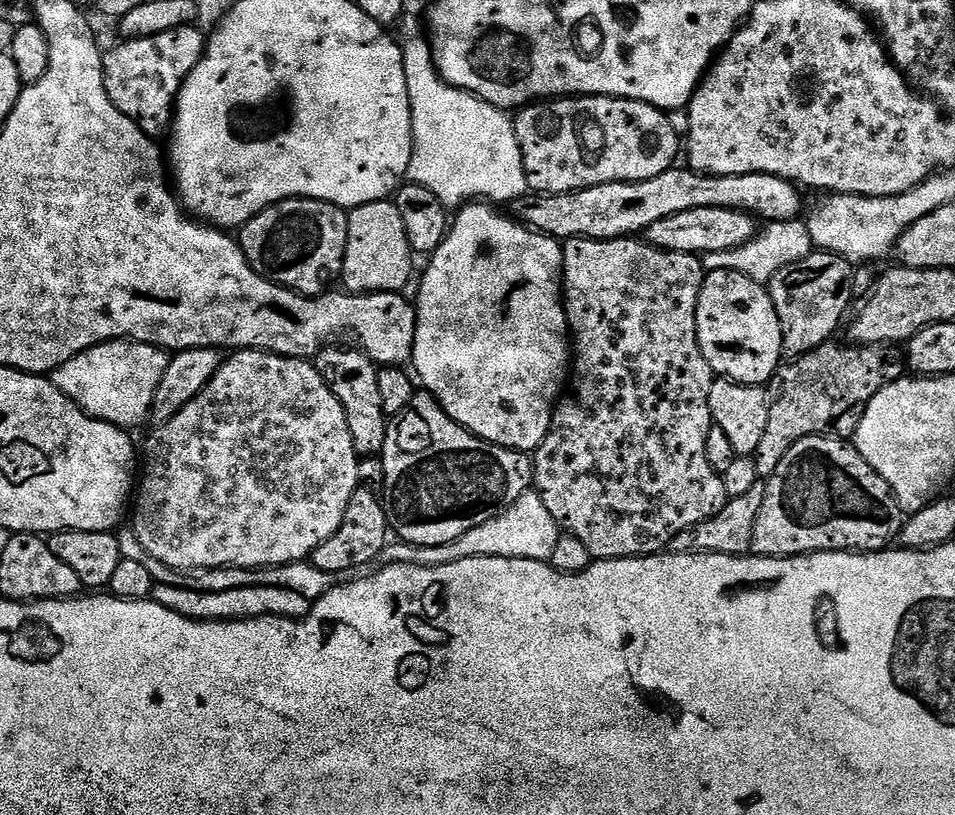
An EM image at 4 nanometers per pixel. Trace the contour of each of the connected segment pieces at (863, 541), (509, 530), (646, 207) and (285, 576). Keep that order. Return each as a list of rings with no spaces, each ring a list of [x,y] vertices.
[[[807,436],[802,438],[778,462],[774,474],[767,477],[764,484],[766,498],[762,498],[762,510],[758,514],[758,522],[754,525],[754,542],[752,543],[752,552],[758,556],[808,556],[812,552],[882,552],[891,549],[900,539],[900,531],[904,528],[906,514],[898,506],[886,478],[862,458],[862,454],[856,448],[855,443],[849,442],[844,438],[834,436]]]
[[[529,490],[512,501],[511,506],[502,514],[490,518],[490,522],[482,522],[482,526],[474,526],[474,530],[462,534],[462,538],[454,538],[454,542],[446,542],[442,546],[418,546],[403,542],[389,543],[382,550],[379,563],[417,564],[433,568],[450,562],[458,562],[462,558],[522,558],[523,560],[551,561],[554,546],[558,546],[558,538],[562,535],[554,522],[550,510],[535,490]]]
[[[673,166],[654,178],[646,178],[638,182],[606,182],[602,186],[590,186],[577,192],[563,192],[557,196],[549,192],[525,194],[511,201],[510,212],[525,228],[542,232],[545,236],[554,236],[561,242],[574,238],[618,240],[639,237],[647,228],[654,226],[654,222],[662,222],[662,218],[670,218],[670,214],[682,214],[682,210],[698,210],[706,206],[747,212],[749,216],[759,218],[764,222],[795,220],[805,211],[804,200],[800,195],[802,192],[797,185],[770,174],[706,176],[702,172],[693,172],[687,166]]]
[[[130,530],[121,531],[119,537],[121,557],[130,562],[142,562],[142,566],[146,566],[146,570],[150,570],[150,574],[156,579],[157,584],[166,586],[182,586],[190,590],[213,592],[214,594],[222,594],[222,590],[242,590],[242,586],[278,586],[282,590],[294,590],[294,594],[302,594],[302,598],[315,602],[336,587],[338,583],[337,576],[326,570],[318,570],[318,566],[314,566],[308,560],[283,564],[277,568],[203,568],[193,572],[180,572],[176,568],[158,562],[158,558],[150,558],[150,554],[142,546],[142,542],[138,542],[138,538]]]

